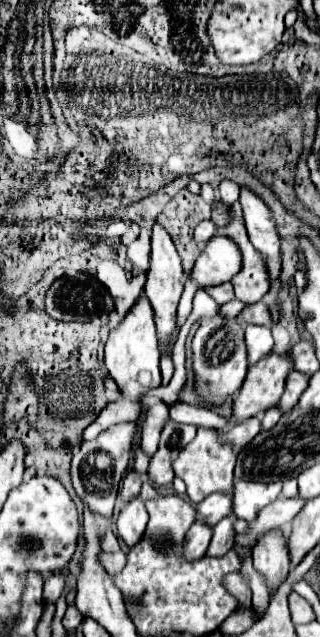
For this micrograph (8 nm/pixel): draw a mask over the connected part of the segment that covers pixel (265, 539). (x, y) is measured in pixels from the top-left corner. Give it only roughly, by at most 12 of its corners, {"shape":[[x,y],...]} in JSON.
{"shape":[[281,528],[253,546],[253,564],[275,592],[289,572]]}

